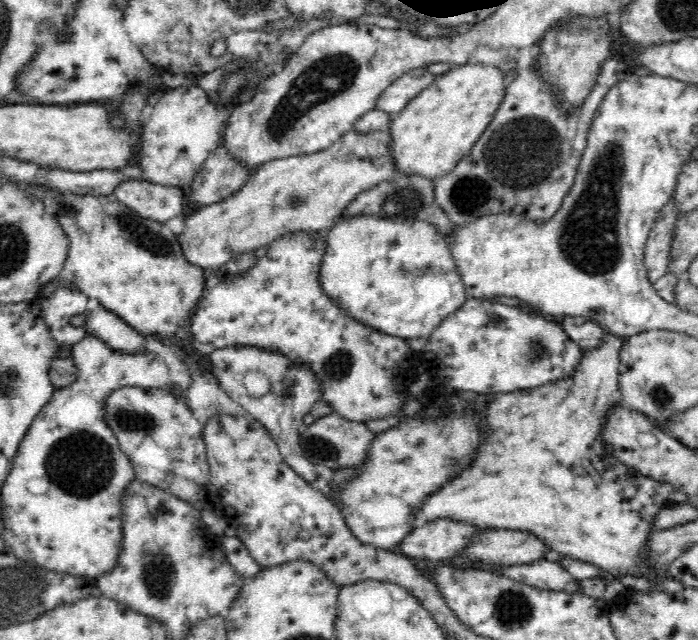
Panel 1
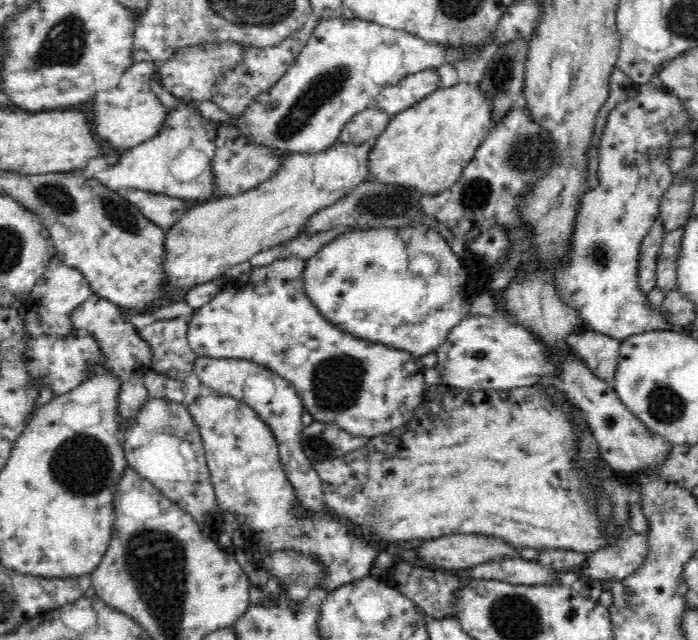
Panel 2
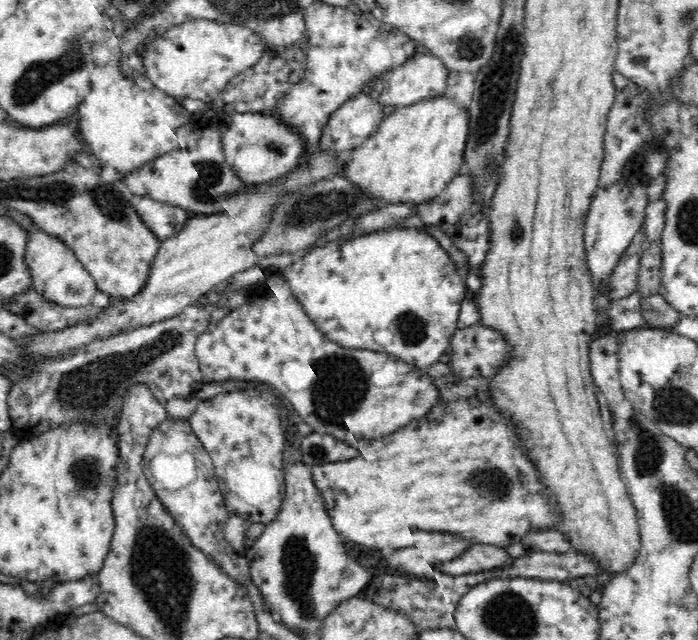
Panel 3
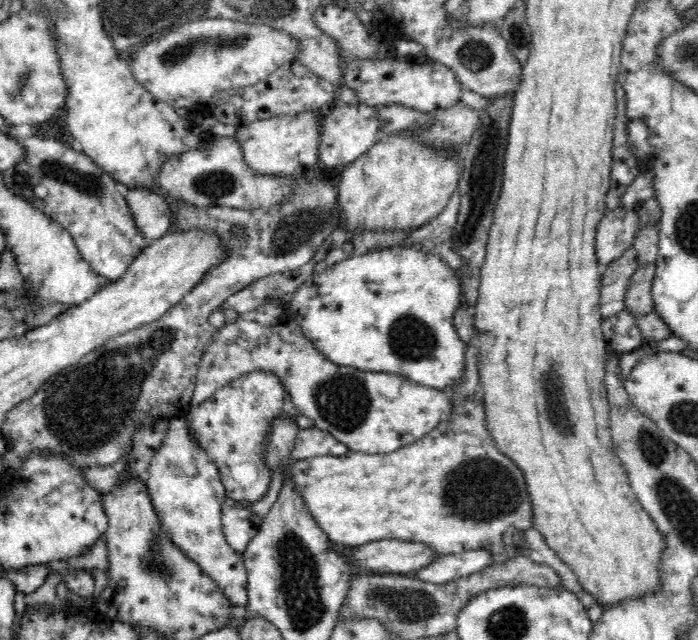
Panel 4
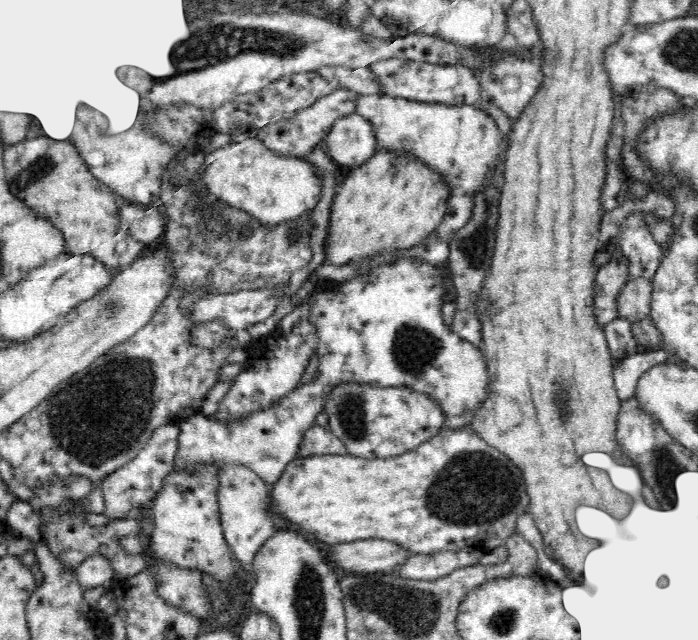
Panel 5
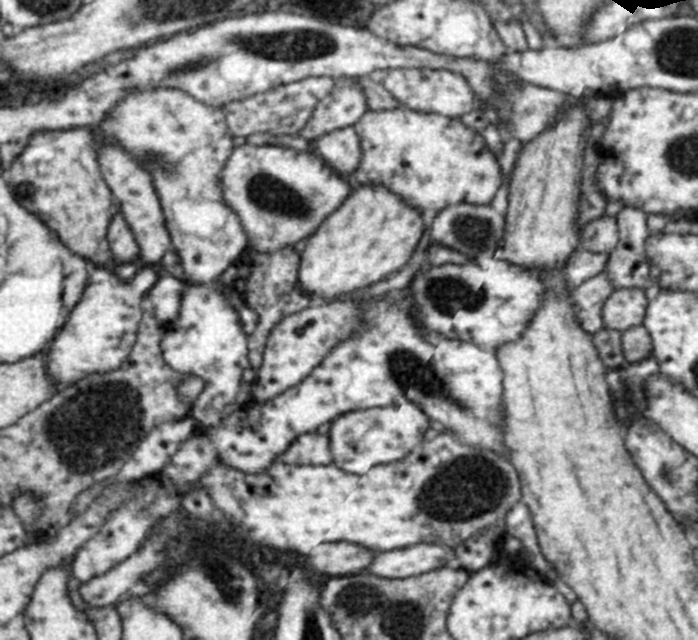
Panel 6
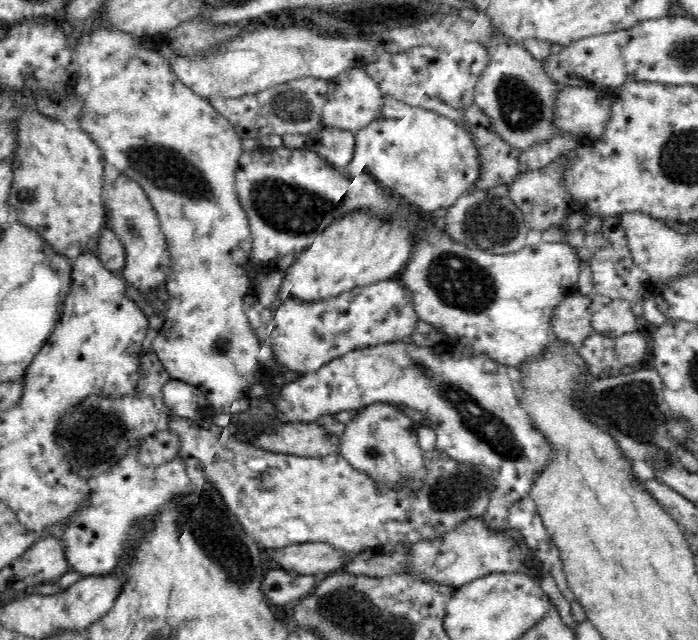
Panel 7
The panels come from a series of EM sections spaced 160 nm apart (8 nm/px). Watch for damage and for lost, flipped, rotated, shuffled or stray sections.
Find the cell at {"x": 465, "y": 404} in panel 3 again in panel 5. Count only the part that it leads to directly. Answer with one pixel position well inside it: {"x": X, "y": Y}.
{"x": 455, "y": 493}

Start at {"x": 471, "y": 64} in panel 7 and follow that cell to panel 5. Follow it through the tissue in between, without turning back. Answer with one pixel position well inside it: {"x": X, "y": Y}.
{"x": 432, "y": 83}

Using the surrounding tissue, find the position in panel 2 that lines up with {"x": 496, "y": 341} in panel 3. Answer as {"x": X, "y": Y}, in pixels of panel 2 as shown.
{"x": 500, "y": 348}

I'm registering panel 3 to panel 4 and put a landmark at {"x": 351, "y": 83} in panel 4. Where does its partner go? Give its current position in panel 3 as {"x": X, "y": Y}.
{"x": 347, "y": 76}

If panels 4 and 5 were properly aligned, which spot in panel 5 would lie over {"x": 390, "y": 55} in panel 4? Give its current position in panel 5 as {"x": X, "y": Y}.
{"x": 395, "y": 52}

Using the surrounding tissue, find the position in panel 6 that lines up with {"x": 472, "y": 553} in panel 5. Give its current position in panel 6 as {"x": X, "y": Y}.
{"x": 470, "y": 551}

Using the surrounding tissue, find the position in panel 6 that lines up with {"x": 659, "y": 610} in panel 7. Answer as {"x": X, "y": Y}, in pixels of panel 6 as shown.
{"x": 658, "y": 612}

